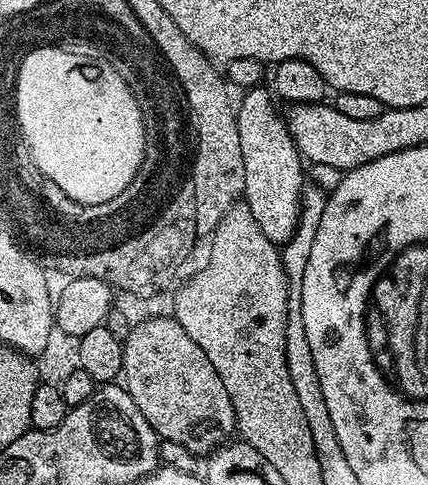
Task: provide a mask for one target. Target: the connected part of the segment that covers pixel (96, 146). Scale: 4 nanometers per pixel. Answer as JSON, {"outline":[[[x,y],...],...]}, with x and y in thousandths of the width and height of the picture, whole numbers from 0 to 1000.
{"outline":[[[124,95],[70,101],[68,128],[56,128],[42,148],[49,179],[40,188],[49,194],[54,272],[68,276],[61,299],[79,338],[119,373],[138,379],[166,412],[196,425],[241,421],[278,404],[278,396],[315,371],[315,355],[329,351],[339,320],[336,252],[343,243],[325,229],[297,173],[266,153],[262,138],[194,132],[187,118]]]}

